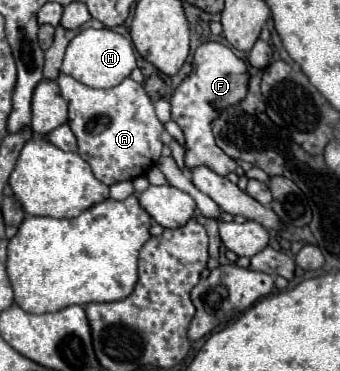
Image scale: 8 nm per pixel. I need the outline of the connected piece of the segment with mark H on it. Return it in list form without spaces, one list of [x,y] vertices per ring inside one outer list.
[[[93,27],[83,29],[69,41],[61,65],[61,71],[65,75],[75,77],[77,81],[89,87],[115,87],[125,77],[129,77],[133,69],[135,69],[135,53],[131,41],[125,39],[121,33],[115,33],[113,29],[93,29]]]

